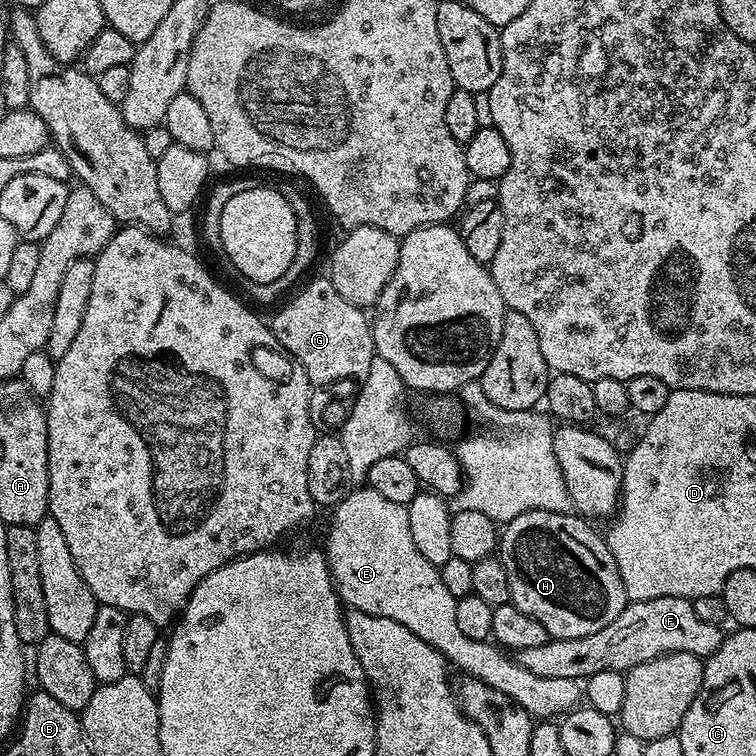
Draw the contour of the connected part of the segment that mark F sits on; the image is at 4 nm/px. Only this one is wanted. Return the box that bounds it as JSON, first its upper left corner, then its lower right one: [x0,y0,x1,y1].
[514,596,724,682]

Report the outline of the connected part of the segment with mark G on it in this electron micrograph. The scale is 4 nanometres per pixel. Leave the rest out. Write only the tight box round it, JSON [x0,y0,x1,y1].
[270,279,377,396]

